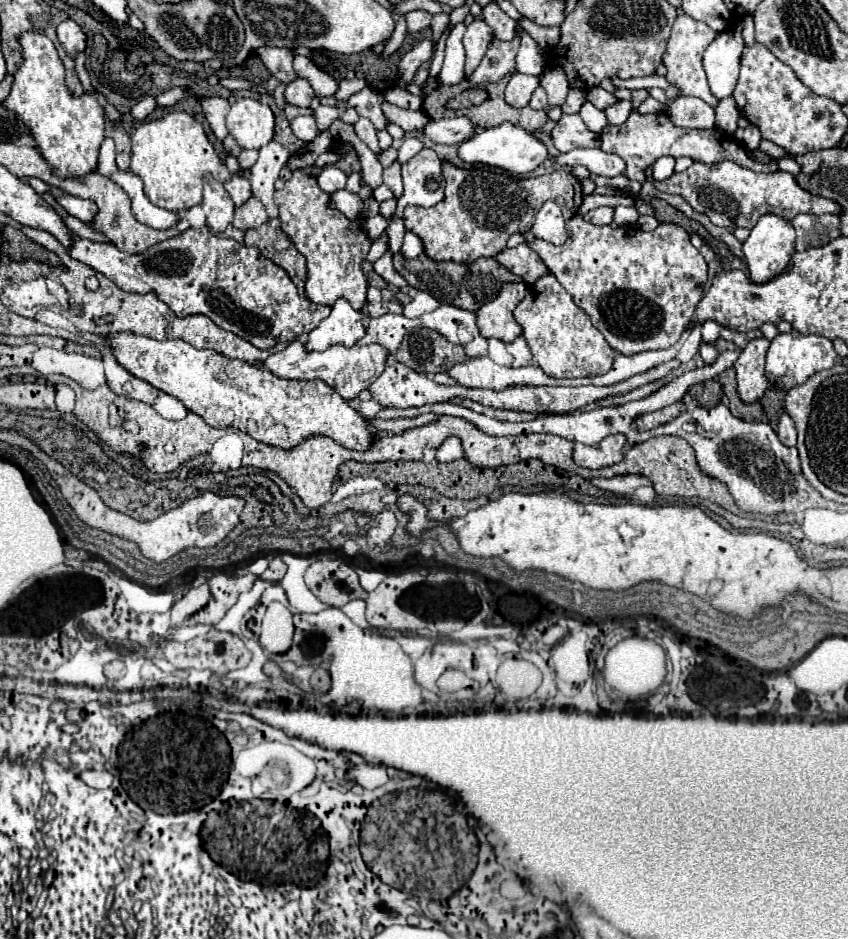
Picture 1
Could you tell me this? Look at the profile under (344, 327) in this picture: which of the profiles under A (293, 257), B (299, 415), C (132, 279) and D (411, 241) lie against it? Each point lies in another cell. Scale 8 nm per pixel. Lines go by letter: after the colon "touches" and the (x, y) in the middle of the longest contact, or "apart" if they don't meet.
A: apart
B: apart
C: touches (319, 322)
D: apart

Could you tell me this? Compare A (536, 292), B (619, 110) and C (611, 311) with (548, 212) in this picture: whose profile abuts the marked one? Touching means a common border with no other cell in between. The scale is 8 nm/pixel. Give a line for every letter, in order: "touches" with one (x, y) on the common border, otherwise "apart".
A: apart
B: apart
C: touches (552, 243)

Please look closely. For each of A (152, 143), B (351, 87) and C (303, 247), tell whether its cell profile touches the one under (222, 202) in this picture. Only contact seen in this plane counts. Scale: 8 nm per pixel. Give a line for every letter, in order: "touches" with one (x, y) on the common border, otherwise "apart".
A: touches (213, 177)
B: apart
C: apart

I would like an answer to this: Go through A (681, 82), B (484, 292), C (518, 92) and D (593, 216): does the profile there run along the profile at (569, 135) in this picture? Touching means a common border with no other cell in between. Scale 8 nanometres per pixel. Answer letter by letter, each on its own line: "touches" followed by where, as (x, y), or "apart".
A: apart
B: apart
C: apart
D: apart

